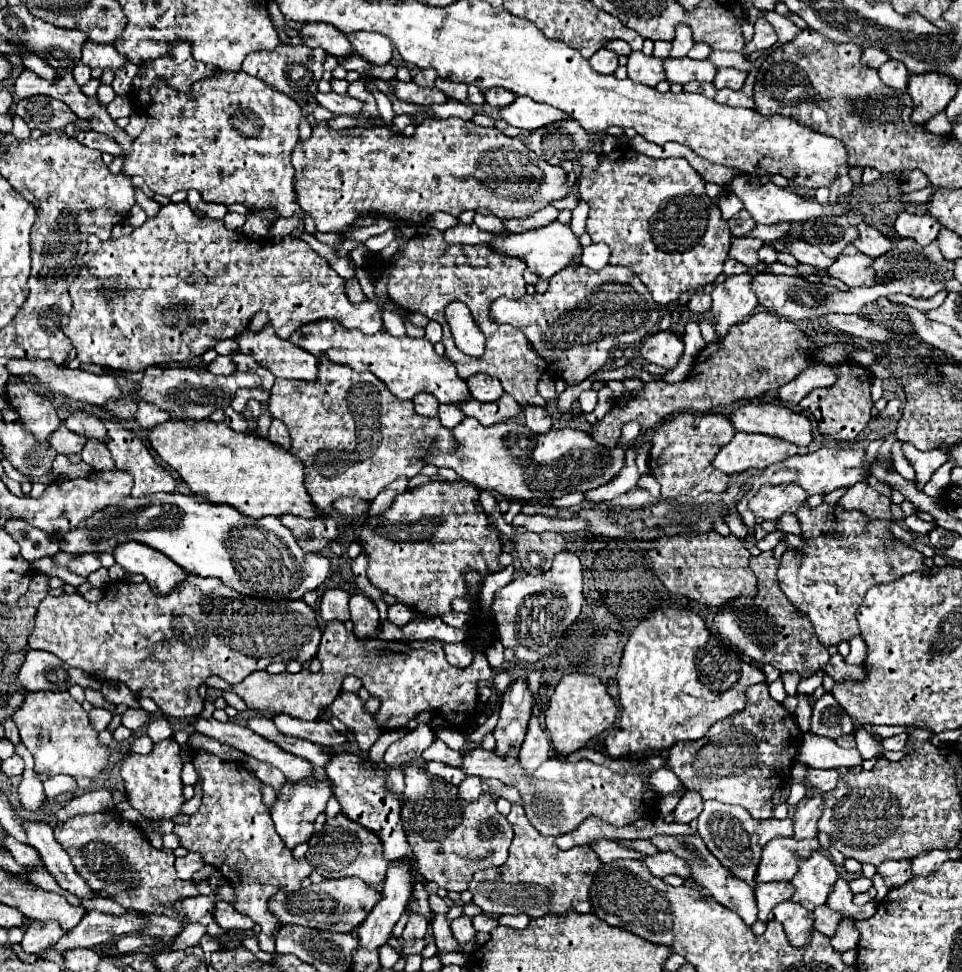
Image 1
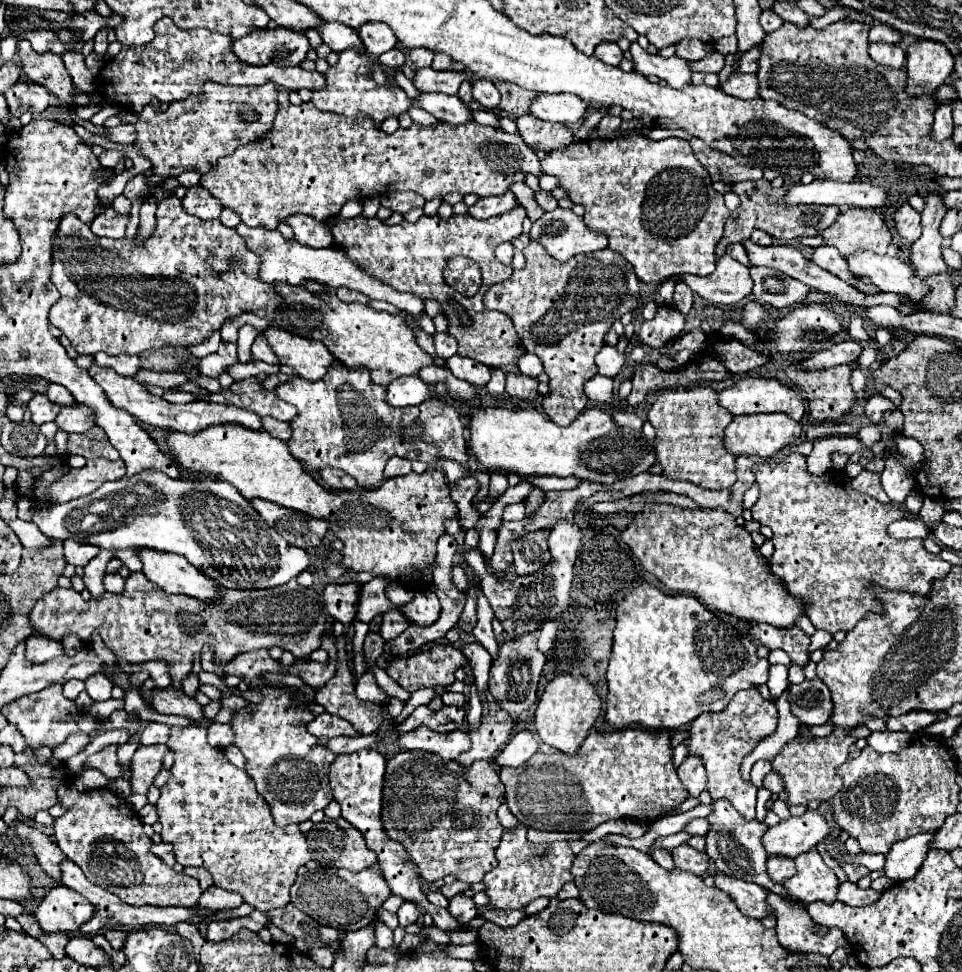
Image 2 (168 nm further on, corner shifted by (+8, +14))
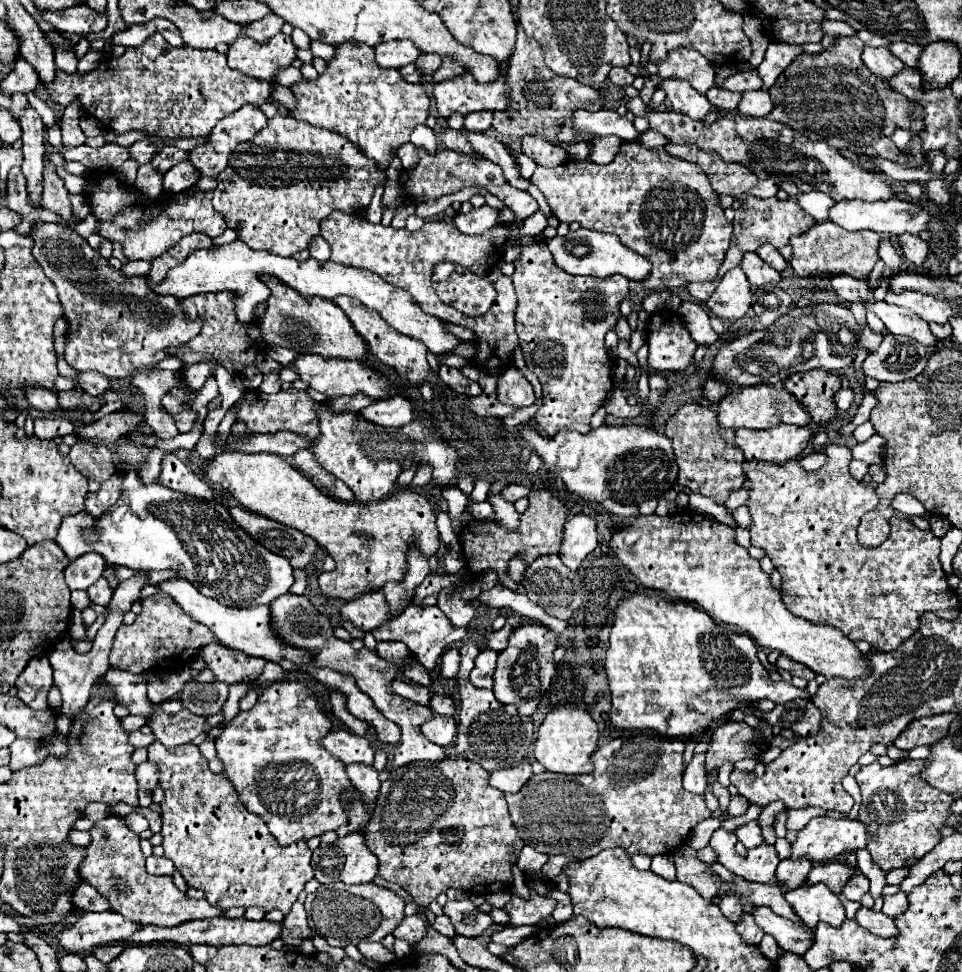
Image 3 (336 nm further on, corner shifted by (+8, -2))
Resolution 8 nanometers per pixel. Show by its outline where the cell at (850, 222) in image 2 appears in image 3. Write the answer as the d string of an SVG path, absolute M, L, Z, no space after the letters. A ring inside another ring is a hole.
M830 220L818 222L808 232L794 236L790 240L790 244L794 248L790 266L794 268L794 272L798 276L818 276L824 272L840 272L840 274L850 274L854 278L866 280L868 274L872 272L874 264L880 260L880 256L878 256L880 238L882 236L878 236L878 232L870 232L870 230L848 232Z

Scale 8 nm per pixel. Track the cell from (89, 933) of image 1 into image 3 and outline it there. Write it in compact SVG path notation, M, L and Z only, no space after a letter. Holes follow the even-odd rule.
M210 918L210 920L194 920L190 924L180 924L178 928L160 928L160 926L142 926L130 942L134 944L152 944L152 942L174 942L180 946L194 946L194 944L212 944L212 946L228 946L228 944L248 944L248 946L266 946L274 938L280 936L280 924L274 922L250 922L246 918Z

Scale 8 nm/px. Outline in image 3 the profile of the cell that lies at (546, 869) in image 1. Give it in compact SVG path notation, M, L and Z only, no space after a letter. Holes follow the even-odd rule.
M530 888L530 898L520 898L512 894L512 900L502 908L510 916L510 926L534 926L542 918L548 918L556 908L554 898L540 896L534 888Z

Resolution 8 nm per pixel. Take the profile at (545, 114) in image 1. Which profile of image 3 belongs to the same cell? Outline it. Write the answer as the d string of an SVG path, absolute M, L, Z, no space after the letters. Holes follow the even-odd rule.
M580 110L574 112L572 116L572 128L576 132L592 134L592 136L610 136L616 134L622 140L636 140L640 132L636 132L634 124L626 120L626 116L618 116L614 110L598 110L598 112L588 112Z

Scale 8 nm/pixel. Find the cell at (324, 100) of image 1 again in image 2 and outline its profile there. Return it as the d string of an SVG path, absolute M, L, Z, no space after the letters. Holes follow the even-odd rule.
M160 18L154 24L154 40L138 48L122 48L116 56L108 58L104 68L96 78L96 92L110 104L124 106L132 112L142 112L146 104L158 100L162 108L170 102L186 100L188 96L200 96L206 82L218 82L226 86L260 86L274 82L286 90L298 88L322 88L324 76L302 68L278 68L276 64L268 66L250 66L242 64L234 52L228 36L206 30L180 30L170 18Z

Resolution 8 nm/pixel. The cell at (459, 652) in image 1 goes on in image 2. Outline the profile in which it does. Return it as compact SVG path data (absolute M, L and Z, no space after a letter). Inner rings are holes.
M478 642L466 644L462 652L468 658L468 662L472 664L472 672L476 676L474 682L478 686L478 692L482 692L482 688L488 686L488 672L490 672L490 666L492 666L492 656Z

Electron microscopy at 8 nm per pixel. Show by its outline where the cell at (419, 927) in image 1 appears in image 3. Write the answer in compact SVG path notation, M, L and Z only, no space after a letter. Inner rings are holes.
M414 914L414 916L406 916L398 926L396 930L392 932L396 938L402 938L406 940L408 944L416 944L424 934L426 934L426 924Z

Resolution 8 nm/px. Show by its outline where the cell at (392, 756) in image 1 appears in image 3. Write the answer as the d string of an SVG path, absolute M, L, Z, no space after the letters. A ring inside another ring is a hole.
M434 716L432 720L422 724L422 734L434 744L448 746L454 742L454 736L456 736L456 720L446 716Z

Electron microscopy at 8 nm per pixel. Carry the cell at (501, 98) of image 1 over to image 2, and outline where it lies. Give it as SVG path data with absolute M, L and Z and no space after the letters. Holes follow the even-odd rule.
M476 80L472 84L472 100L482 104L486 110L492 110L498 106L498 90L490 80Z

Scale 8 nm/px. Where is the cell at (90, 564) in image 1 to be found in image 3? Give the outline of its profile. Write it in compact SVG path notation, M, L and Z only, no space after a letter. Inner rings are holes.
M90 552L84 554L80 558L76 558L74 562L68 564L66 572L66 584L70 586L70 590L86 590L88 586L92 586L102 574L104 574L106 562L102 556Z

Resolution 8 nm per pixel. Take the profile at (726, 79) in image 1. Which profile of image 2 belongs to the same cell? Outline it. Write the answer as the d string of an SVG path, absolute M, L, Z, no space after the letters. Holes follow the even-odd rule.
M762 44L754 46L752 50L748 50L738 64L738 72L756 72L758 70L758 58L762 54Z

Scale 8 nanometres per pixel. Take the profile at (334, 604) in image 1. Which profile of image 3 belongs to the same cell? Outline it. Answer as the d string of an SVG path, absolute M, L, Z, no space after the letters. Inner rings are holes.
M380 590L376 592L366 592L356 600L346 602L340 608L340 620L350 620L356 628L370 632L382 622L388 620L390 606L386 604L386 598L382 596Z

